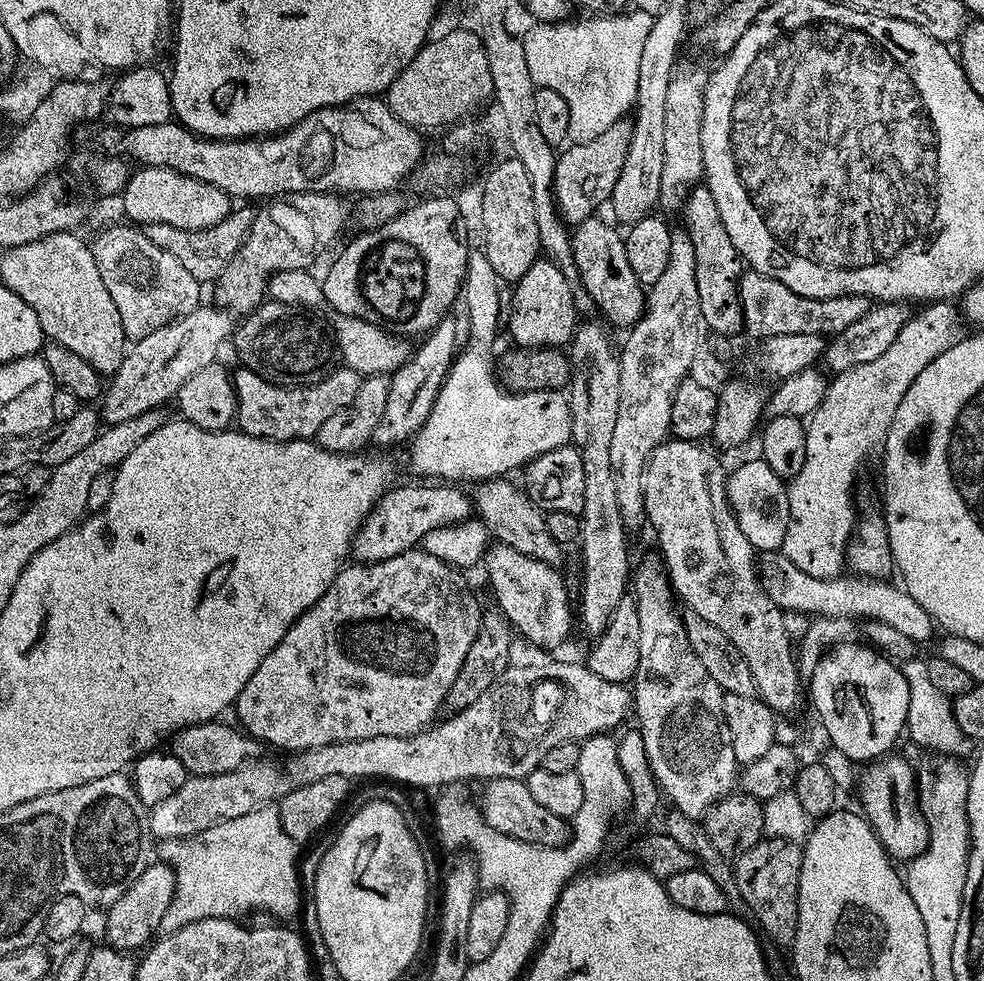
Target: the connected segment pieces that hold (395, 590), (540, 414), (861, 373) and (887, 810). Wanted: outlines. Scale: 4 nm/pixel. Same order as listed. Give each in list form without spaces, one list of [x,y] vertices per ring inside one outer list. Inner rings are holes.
[[[417,546],[409,552],[398,554],[394,558],[386,558],[377,564],[353,563],[351,566],[341,568],[340,573],[334,578],[334,582],[310,606],[310,610],[303,612],[300,617],[286,630],[282,642],[262,658],[262,666],[254,670],[250,682],[242,686],[242,694],[238,694],[234,705],[234,713],[240,721],[239,727],[249,736],[263,742],[265,745],[277,744],[280,748],[288,748],[289,753],[303,752],[305,748],[317,748],[318,746],[330,746],[334,742],[350,742],[362,738],[378,738],[379,736],[414,736],[425,731],[437,719],[436,711],[445,707],[448,691],[452,689],[452,683],[458,678],[458,670],[470,654],[470,646],[474,646],[474,638],[478,634],[482,604],[476,601],[472,588],[461,569],[453,564],[442,562],[442,558],[434,558],[434,554],[425,552],[423,547]]]
[[[476,250],[468,257],[468,272],[464,275],[464,286],[462,289],[462,304],[468,307],[468,332],[466,328],[466,336],[469,336],[468,345],[463,345],[462,351],[457,355],[456,361],[453,362],[451,370],[448,372],[448,377],[444,380],[444,385],[440,387],[438,398],[434,402],[434,406],[430,410],[430,418],[426,418],[415,436],[410,441],[412,447],[412,468],[417,472],[417,477],[420,478],[439,478],[444,482],[464,482],[460,480],[472,480],[471,482],[479,482],[482,480],[495,480],[497,478],[507,477],[508,472],[523,469],[534,458],[538,458],[542,454],[546,454],[555,448],[561,448],[566,443],[569,443],[572,438],[572,427],[570,426],[570,406],[568,405],[567,395],[563,391],[551,392],[550,390],[542,390],[541,392],[510,392],[496,378],[496,369],[494,367],[494,352],[492,356],[491,340],[496,336],[496,327],[501,327],[502,312],[500,316],[500,287],[502,281],[498,274],[494,274],[494,266],[490,266],[490,258],[484,256],[483,251]]]
[[[932,302],[925,308],[928,309],[925,312],[917,311],[906,322],[906,326],[902,326],[898,338],[894,338],[894,342],[878,358],[874,358],[874,362],[862,362],[862,366],[835,373],[822,402],[807,417],[806,462],[802,462],[802,470],[798,470],[798,474],[788,484],[790,518],[782,551],[786,558],[790,558],[790,562],[794,562],[794,566],[798,566],[798,570],[804,570],[814,578],[833,580],[845,571],[844,551],[858,519],[857,505],[852,505],[852,487],[868,455],[883,445],[890,422],[898,410],[898,402],[902,402],[914,378],[923,376],[926,366],[930,366],[938,354],[950,350],[950,346],[958,346],[958,342],[964,340],[966,324],[955,303]]]
[[[892,758],[877,759],[875,762],[869,763],[867,767],[865,767],[868,769],[866,769],[864,773],[862,773],[862,771],[859,773],[858,791],[860,790],[861,804],[861,806],[859,805],[859,807],[862,809],[862,815],[864,819],[867,820],[868,825],[875,830],[876,836],[880,839],[880,841],[882,842],[882,846],[885,850],[887,850],[889,856],[892,857],[893,861],[901,862],[900,860],[904,860],[903,862],[911,862],[914,857],[920,856],[928,848],[928,821],[924,819],[924,813],[920,810],[920,802],[918,799],[918,776],[915,771],[912,773],[912,768],[907,764],[906,761],[888,759]]]

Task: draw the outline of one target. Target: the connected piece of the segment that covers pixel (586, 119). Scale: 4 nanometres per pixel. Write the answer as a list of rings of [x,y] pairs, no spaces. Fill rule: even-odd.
[[[628,10],[618,16],[584,19],[588,20],[536,22],[522,36],[526,66],[536,87],[555,90],[570,106],[568,140],[573,144],[598,138],[598,134],[633,111],[638,94],[638,66],[654,16],[651,12]]]

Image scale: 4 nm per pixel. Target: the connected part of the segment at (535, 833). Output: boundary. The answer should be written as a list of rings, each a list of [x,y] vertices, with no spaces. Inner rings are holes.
[[[498,778],[487,781],[481,788],[484,789],[480,792],[478,807],[486,823],[494,826],[494,830],[515,840],[530,842],[543,848],[562,848],[568,843],[569,821],[551,810],[545,810],[543,806],[538,806],[538,801],[530,795],[530,790],[524,780]]]

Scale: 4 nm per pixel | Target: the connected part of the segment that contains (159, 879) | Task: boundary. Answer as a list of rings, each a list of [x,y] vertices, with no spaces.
[[[167,862],[149,864],[142,874],[138,874],[130,890],[126,890],[126,894],[106,910],[105,916],[108,917],[104,920],[104,936],[108,939],[105,940],[107,947],[129,954],[135,953],[135,948],[143,949],[160,932],[162,914],[166,914],[166,906],[170,906],[175,889],[176,874]]]

